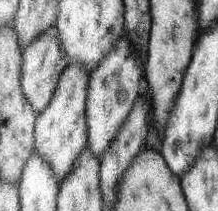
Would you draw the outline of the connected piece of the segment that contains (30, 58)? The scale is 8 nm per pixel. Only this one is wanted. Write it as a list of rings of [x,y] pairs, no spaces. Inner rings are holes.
[[[56,26],[49,28],[23,52],[22,94],[37,113],[51,103],[68,64]]]

